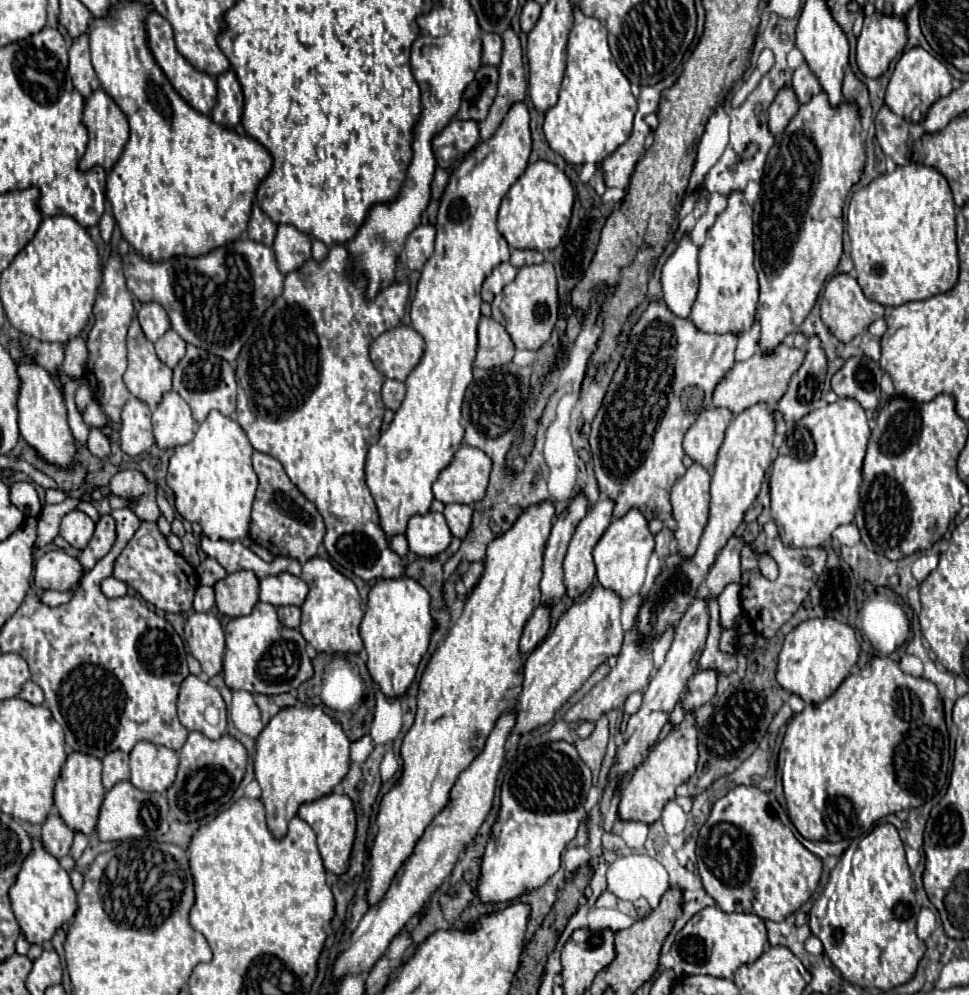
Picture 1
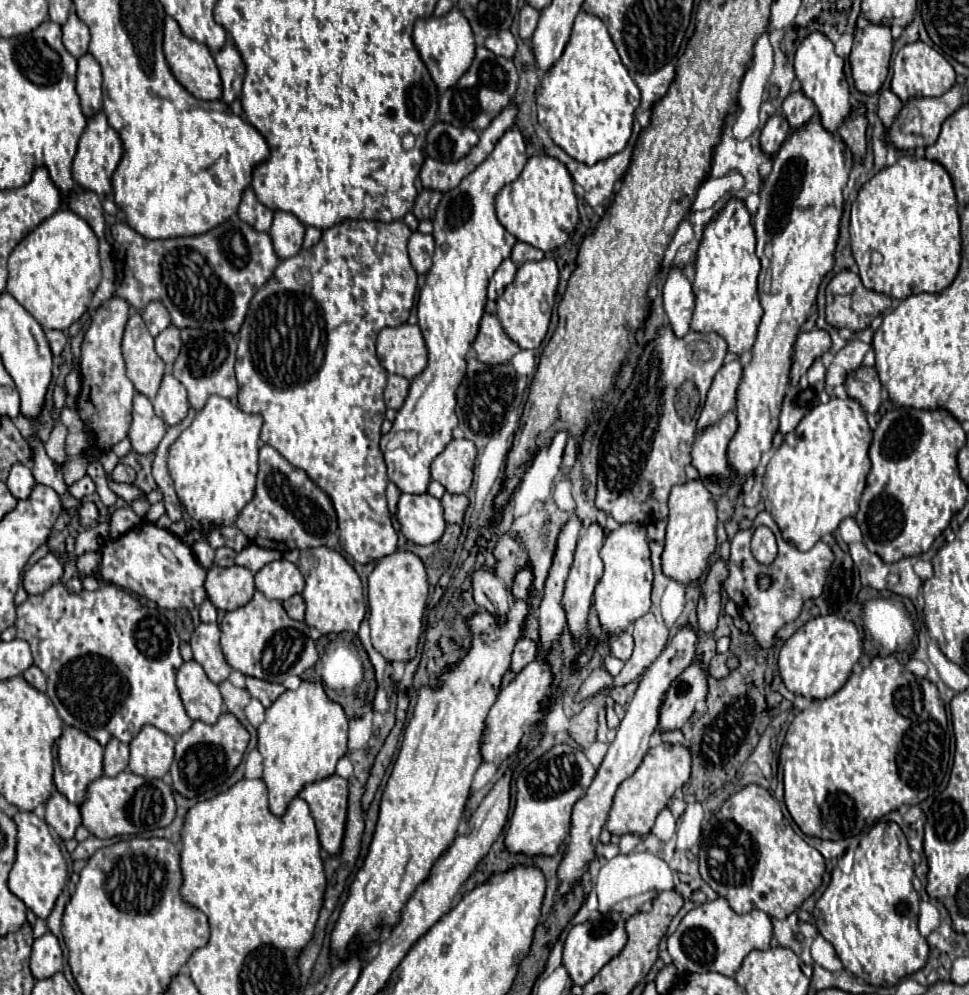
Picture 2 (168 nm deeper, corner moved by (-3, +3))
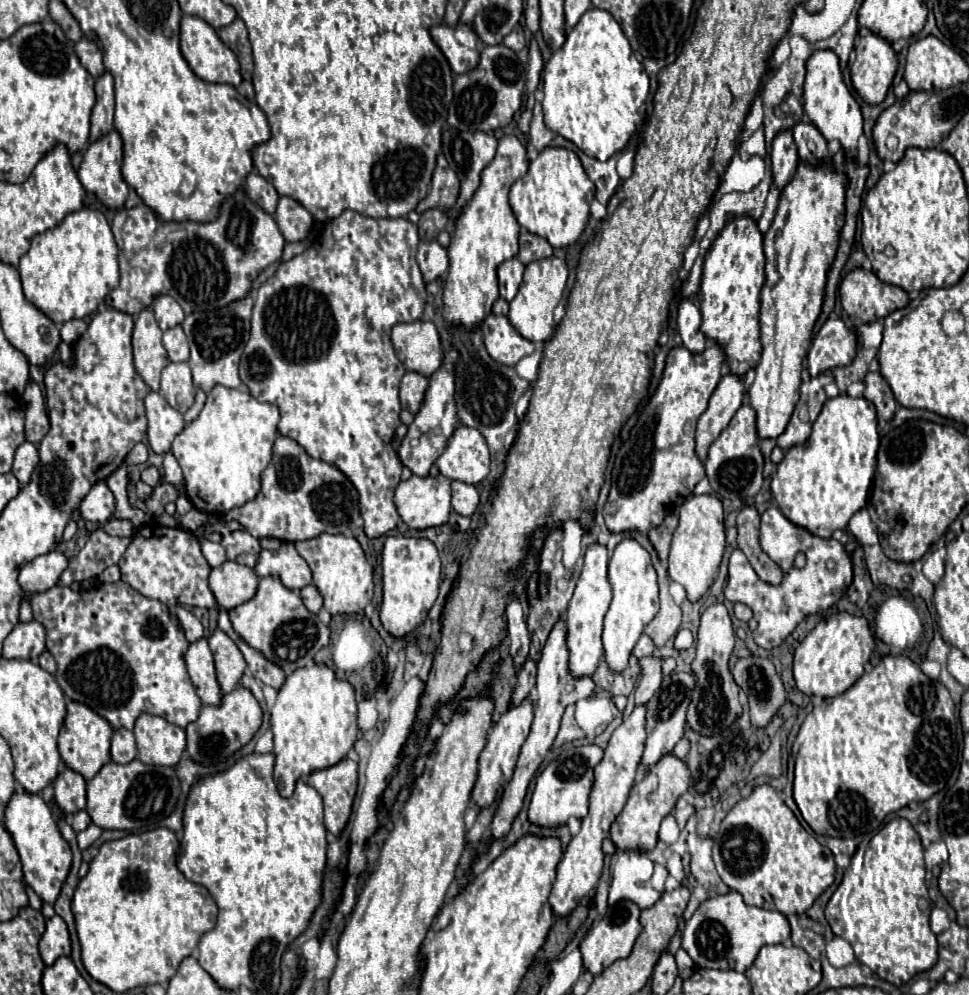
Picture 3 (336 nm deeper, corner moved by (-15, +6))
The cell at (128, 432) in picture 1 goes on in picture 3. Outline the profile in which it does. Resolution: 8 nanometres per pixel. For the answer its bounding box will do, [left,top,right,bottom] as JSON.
[144,391,184,453]

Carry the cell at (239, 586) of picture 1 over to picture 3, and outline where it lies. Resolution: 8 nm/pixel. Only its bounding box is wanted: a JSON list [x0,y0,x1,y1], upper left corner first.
[208,561,260,609]

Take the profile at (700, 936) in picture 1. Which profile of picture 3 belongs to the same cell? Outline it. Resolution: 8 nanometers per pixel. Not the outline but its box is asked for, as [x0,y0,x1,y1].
[682,891,790,973]

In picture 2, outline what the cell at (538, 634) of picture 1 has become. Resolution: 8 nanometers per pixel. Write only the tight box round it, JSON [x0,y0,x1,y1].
[510,638,538,674]

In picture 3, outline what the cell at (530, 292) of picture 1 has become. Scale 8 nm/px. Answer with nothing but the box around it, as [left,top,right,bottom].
[508,257,568,343]

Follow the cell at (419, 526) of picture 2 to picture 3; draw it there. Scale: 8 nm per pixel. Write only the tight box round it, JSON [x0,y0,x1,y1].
[394,475,450,531]

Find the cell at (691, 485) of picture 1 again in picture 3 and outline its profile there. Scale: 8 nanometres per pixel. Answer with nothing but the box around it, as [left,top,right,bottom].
[668,495,726,601]

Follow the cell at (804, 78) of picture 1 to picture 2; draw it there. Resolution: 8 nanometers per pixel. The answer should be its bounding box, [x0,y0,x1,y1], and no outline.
[782,92,816,130]

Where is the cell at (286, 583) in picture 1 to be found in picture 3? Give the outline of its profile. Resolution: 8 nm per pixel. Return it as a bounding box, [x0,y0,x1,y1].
[254,543,312,591]

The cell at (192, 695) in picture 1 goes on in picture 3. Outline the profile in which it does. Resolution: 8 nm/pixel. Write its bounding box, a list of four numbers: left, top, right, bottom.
[184,637,222,707]

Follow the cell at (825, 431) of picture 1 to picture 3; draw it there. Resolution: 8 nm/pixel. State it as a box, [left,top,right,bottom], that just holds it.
[770,395,878,539]

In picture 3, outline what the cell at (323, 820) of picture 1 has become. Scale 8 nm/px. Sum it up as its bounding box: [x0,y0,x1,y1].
[308,759,356,837]

